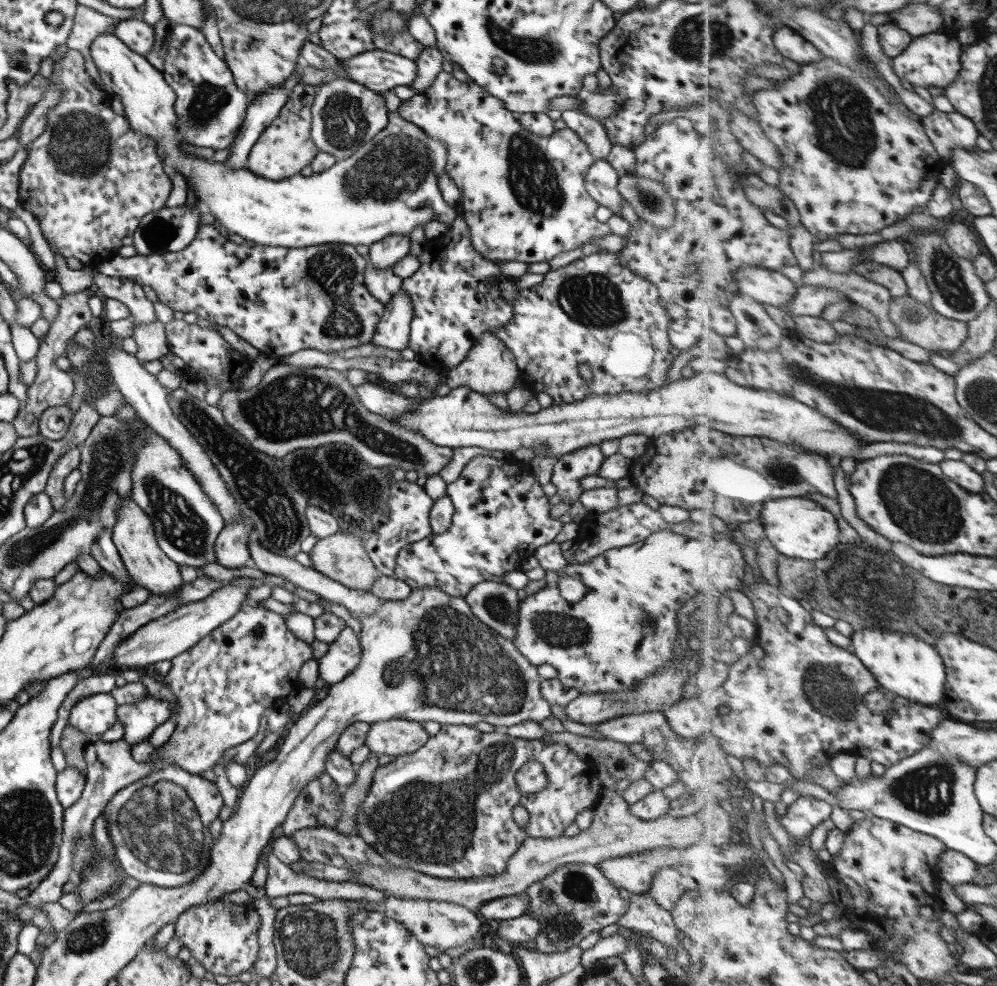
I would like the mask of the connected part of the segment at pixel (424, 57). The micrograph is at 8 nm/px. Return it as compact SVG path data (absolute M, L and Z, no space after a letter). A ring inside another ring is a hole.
M438 46L428 47L418 56L416 64L415 80L409 85L414 93L425 92L430 88L440 72L443 72L444 58Z

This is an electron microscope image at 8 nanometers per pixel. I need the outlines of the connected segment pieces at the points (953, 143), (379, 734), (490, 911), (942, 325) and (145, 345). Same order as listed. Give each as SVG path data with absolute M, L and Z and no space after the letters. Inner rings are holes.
M936 110L923 118L927 134L940 153L953 154L955 148L972 148L978 146L981 136L979 126L972 118L960 112L942 112Z
M390 719L370 724L365 745L378 756L392 754L396 757L416 752L429 737L421 722Z
M526 892L512 894L502 898L492 899L480 905L481 919L510 920L526 914L526 909L530 907L529 896Z
M910 294L900 298L894 298L892 310L890 310L890 317L898 325L898 329L900 329L900 334L902 334L904 340L918 344L924 349L934 351L934 353L951 354L956 352L962 348L963 344L967 342L968 337L971 335L969 323L944 316L938 310L935 310L932 305L920 302L920 300L916 300ZM912 310L918 310L922 314L922 320L920 322L912 322L910 320L908 314Z
M162 321L134 325L133 330L133 337L138 345L135 358L142 366L171 353L165 335L165 324Z

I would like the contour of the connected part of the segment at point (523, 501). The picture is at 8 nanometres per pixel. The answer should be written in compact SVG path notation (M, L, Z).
M492 453L484 456L476 456L476 458L470 460L470 462L462 468L460 476L456 478L454 482L448 483L446 492L446 495L452 499L452 504L455 510L452 515L451 525L448 531L440 535L431 534L416 543L404 546L400 549L400 553L398 554L394 571L395 578L405 584L408 584L412 590L436 588L441 592L444 592L447 596L464 599L473 587L476 587L482 582L491 581L503 583L505 575L508 574L508 572L520 570L522 561L526 561L530 556L534 556L536 549L552 543L563 526L563 523L559 518L552 518L550 516L550 508L552 505L549 502L548 496L543 491L542 485L540 485L536 476L532 473L530 466L527 463L511 460L508 456L499 456Z

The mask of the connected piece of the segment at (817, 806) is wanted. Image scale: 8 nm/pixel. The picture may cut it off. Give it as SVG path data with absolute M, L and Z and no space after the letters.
M804 796L791 804L788 814L780 820L798 845L807 844L814 828L826 822L834 812L834 806L818 798Z

